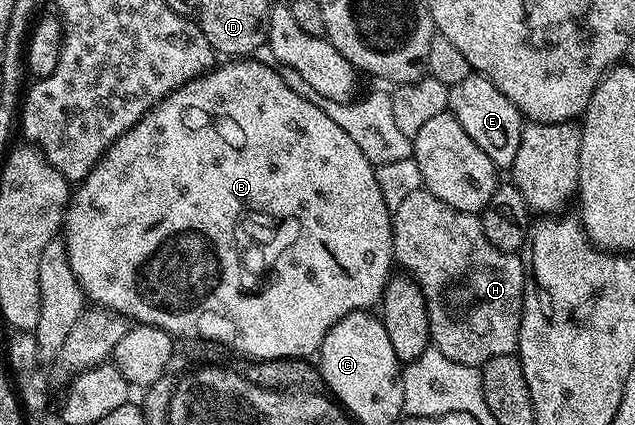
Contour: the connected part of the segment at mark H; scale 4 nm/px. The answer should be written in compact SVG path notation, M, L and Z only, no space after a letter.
M418 188L411 192L403 202L399 204L399 208L391 211L393 215L393 256L398 267L402 266L404 273L412 278L414 282L419 284L419 288L425 297L427 304L427 316L429 317L429 336L432 345L439 352L443 352L443 356L447 356L451 360L455 360L464 366L476 366L478 368L485 365L487 360L491 360L495 356L503 356L504 354L513 354L517 349L517 341L519 340L519 328L521 327L521 310L525 306L525 284L527 281L527 266L524 261L517 259L516 253L508 250L500 250L495 248L495 244L491 244L491 240L487 240L487 236L483 232L483 224L477 214L468 214L462 210L451 208L447 204L443 204L443 200L439 200L430 190Z

